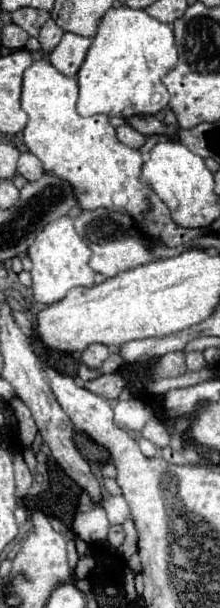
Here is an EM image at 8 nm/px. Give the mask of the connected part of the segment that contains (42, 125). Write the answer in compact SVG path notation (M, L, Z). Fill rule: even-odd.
M45 59L35 61L23 75L21 107L29 115L23 141L27 149L41 159L45 173L67 181L81 209L105 207L109 211L127 213L149 241L163 241L167 247L177 247L179 243L191 241L193 231L177 227L167 205L155 195L153 187L141 181L141 153L117 139L117 131L109 123L107 115L81 117L75 111L77 97L77 79L59 73Z

